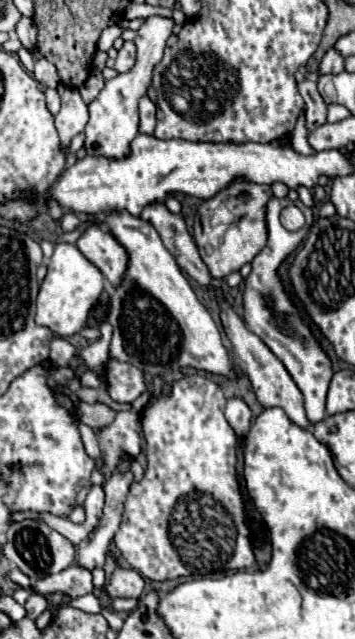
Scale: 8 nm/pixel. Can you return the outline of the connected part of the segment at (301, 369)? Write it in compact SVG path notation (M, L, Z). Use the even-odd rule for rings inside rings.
M271 198L269 206L265 206L265 222L267 222L267 244L265 248L253 258L251 262L251 274L245 278L245 290L243 290L243 318L245 324L251 332L255 332L271 350L273 354L285 364L285 368L289 370L289 374L293 376L295 384L299 386L299 390L305 396L305 410L307 410L307 418L311 424L317 424L325 418L325 396L327 396L327 388L333 376L333 368L331 368L331 360L325 354L325 350L321 348L319 340L315 338L309 322L301 316L299 308L295 306L295 302L291 300L283 280L279 278L279 266L283 264L283 260L303 242L303 238L307 236L311 224L313 224L313 214L311 208L303 206L301 200L291 202L289 198ZM289 204L297 204L297 208L301 208L301 212L307 218L307 224L297 230L297 232L289 232L279 224L279 208L285 208Z

